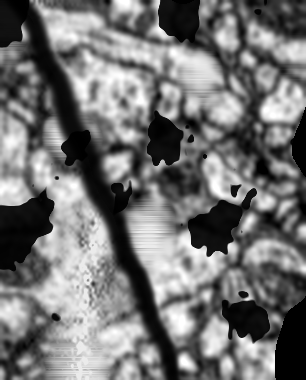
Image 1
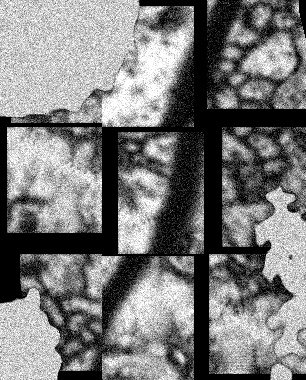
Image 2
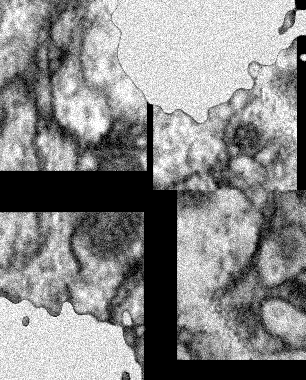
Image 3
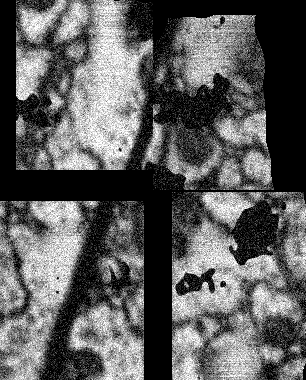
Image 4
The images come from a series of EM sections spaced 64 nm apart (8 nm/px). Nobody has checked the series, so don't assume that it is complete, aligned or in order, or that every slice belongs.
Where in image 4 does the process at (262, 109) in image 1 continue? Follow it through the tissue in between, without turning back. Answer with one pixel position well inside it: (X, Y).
(257, 167)

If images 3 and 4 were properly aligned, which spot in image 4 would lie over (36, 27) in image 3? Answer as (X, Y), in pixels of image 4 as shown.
(26, 86)

